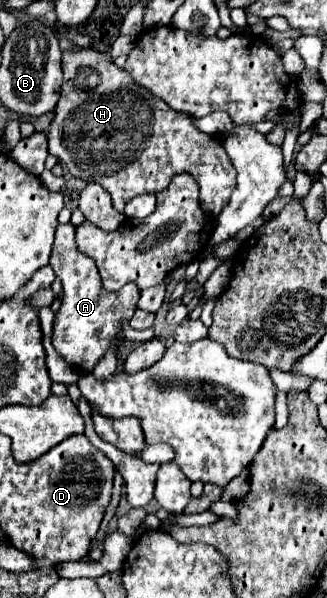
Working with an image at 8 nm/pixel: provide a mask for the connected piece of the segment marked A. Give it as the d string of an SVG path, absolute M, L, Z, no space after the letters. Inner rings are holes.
M69 223L59 224L56 229L56 241L54 241L54 249L50 255L50 265L54 269L54 273L60 277L62 281L62 289L64 289L64 299L62 299L62 307L58 311L58 317L54 319L54 349L74 367L82 369L82 371L92 371L94 365L98 363L98 359L106 353L106 349L110 347L114 335L120 331L120 325L124 321L130 321L134 311L136 311L136 303L140 299L140 291L138 287L134 287L132 283L124 289L118 291L118 295L108 295L108 291L104 291L98 269L94 259L82 255L75 244L76 227Z

